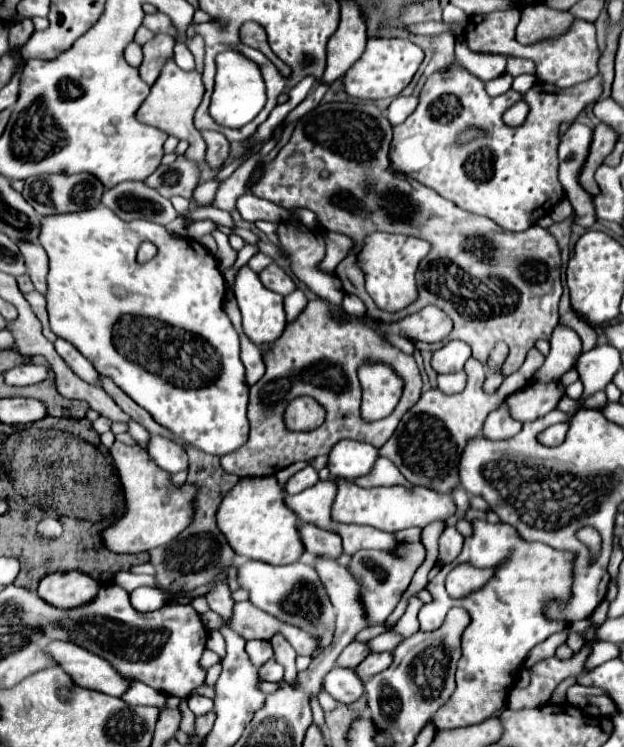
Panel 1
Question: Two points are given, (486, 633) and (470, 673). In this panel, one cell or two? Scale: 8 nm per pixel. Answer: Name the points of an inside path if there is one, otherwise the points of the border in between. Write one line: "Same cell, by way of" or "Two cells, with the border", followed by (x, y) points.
Same cell, by way of (486, 654)

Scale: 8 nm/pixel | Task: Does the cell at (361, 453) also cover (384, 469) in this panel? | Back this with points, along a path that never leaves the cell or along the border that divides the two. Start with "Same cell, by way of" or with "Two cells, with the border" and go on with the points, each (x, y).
Two cells, with the border (355, 481), (357, 478), (360, 478), (361, 476), (366, 476), (372, 470), (372, 467), (374, 467), (374, 463), (378, 460), (378, 457)

